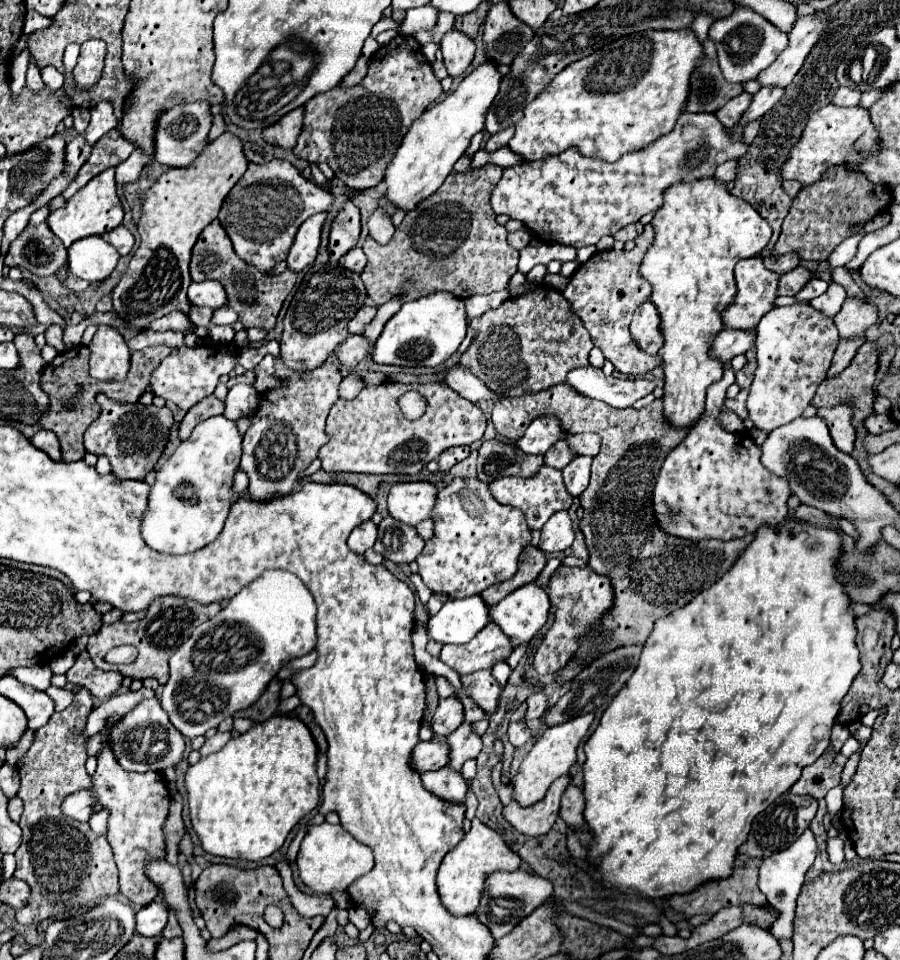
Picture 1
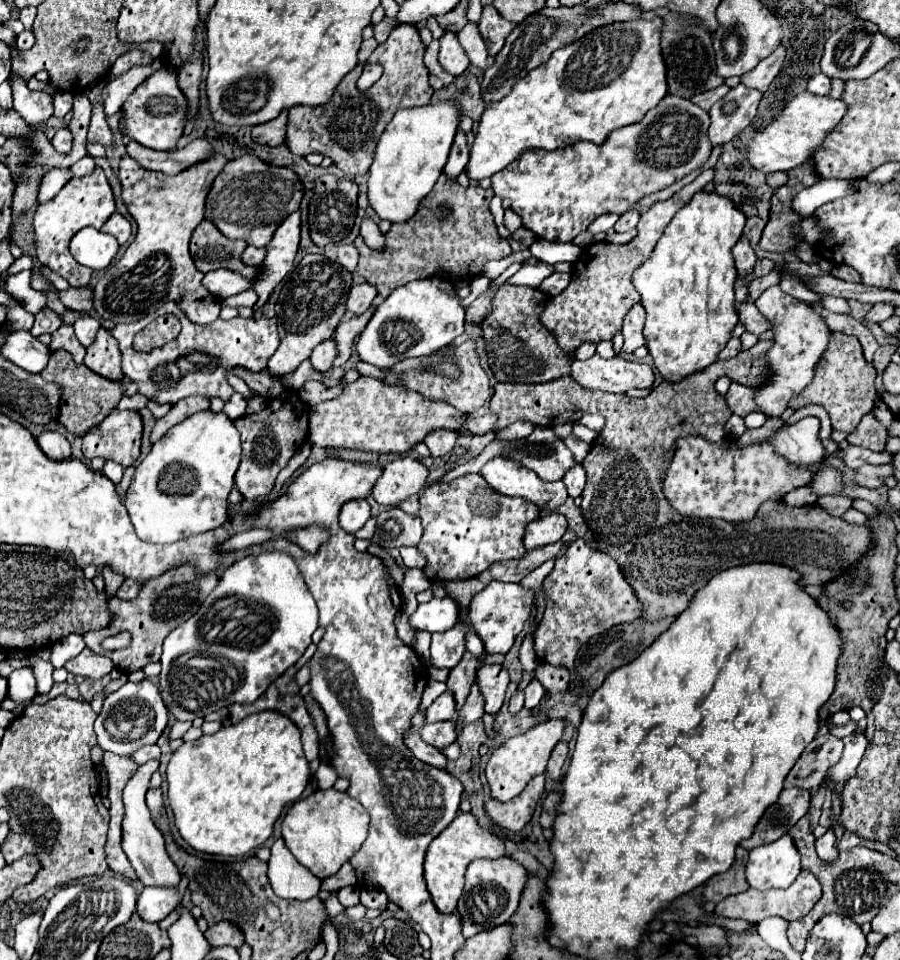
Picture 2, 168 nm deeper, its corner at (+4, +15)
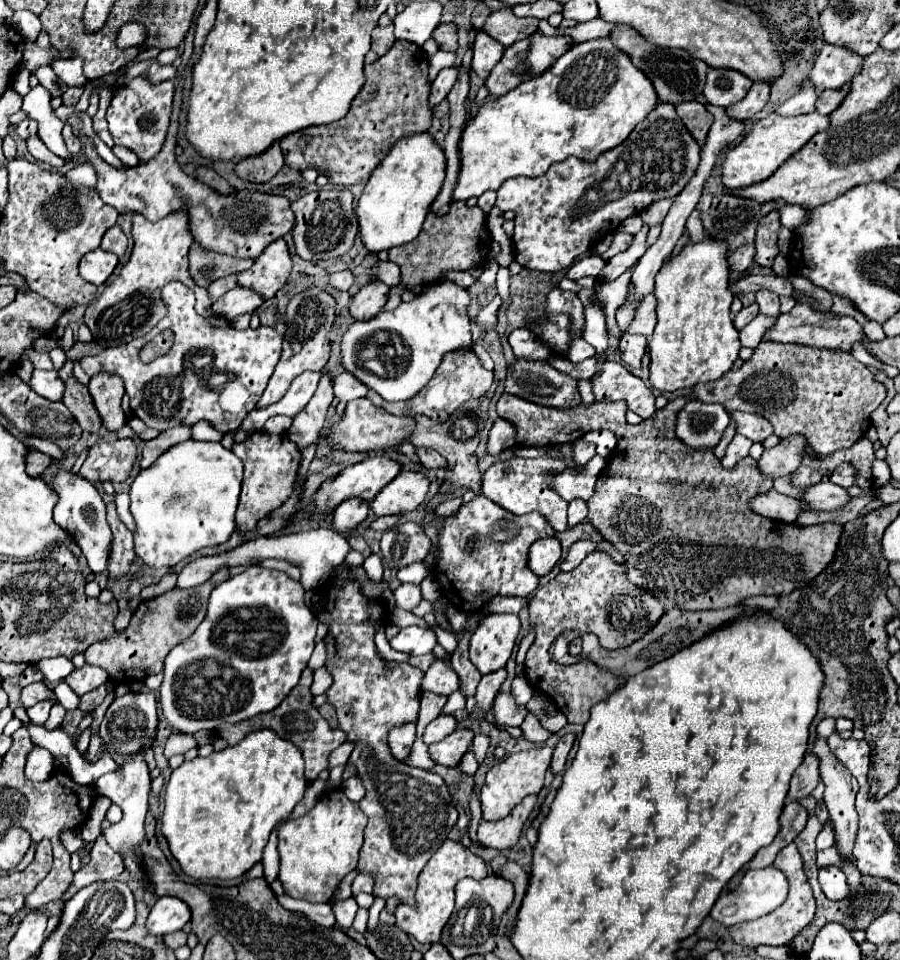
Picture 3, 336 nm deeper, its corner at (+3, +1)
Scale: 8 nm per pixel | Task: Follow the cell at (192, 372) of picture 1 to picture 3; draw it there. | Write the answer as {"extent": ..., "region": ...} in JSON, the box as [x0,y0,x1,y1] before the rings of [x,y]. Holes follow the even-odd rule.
{"extent":[83,283,283,433],"region":[[[167,283],[161,289],[161,299],[169,303],[169,311],[155,329],[121,347],[109,347],[99,355],[83,357],[83,371],[89,377],[97,373],[119,375],[125,383],[125,393],[131,397],[133,415],[157,431],[167,431],[177,425],[191,427],[197,421],[209,421],[221,433],[239,429],[273,375],[281,355],[283,333],[277,327],[263,325],[259,329],[235,329],[221,315],[197,315],[193,309],[195,295],[183,283]],[[165,329],[173,331],[171,349],[163,357],[143,363],[139,351]]]}

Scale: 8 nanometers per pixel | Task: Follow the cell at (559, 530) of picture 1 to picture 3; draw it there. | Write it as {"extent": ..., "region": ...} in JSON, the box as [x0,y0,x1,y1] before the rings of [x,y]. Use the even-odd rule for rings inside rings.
{"extent":[527,537,561,577],"region":[[[547,537],[547,539],[539,539],[537,543],[531,545],[527,565],[537,577],[543,577],[553,571],[553,567],[557,565],[559,559],[561,559],[559,541],[555,537]]]}

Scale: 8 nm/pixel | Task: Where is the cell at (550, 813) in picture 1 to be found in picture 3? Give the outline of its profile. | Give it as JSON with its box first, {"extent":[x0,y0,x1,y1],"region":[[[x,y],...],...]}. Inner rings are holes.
{"extent":[477,795,537,849],"region":[[[529,795],[521,803],[517,803],[517,807],[513,807],[513,811],[505,819],[481,821],[479,831],[477,831],[479,841],[485,847],[493,847],[493,849],[513,847],[519,841],[519,835],[523,831],[523,823],[527,821],[535,801],[537,801],[537,795]]]}

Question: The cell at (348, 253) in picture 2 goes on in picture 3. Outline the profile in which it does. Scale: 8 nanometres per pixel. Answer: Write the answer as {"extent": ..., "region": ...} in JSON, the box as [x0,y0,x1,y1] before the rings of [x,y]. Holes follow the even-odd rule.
{"extent":[329,271,353,291],"region":[[[339,271],[339,273],[329,275],[329,283],[337,291],[349,291],[349,287],[353,285],[353,275],[351,271]]]}

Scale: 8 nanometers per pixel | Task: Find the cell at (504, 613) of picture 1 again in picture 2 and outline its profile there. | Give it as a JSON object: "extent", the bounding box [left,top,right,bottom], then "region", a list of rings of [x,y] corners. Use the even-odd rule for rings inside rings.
{"extent":[468,581,534,653],"region":[[[492,581],[484,587],[468,607],[468,621],[472,621],[474,631],[484,641],[486,653],[508,653],[514,645],[516,635],[524,629],[524,623],[530,619],[534,609],[534,593],[520,583]]]}

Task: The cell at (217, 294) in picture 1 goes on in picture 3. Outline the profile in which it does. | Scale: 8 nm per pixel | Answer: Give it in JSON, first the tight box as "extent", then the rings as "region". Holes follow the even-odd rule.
{"extent":[211,287,263,319],"region":[[[235,287],[231,291],[227,291],[221,299],[217,299],[211,309],[217,313],[217,315],[223,315],[227,319],[233,319],[233,317],[239,317],[239,315],[245,315],[245,313],[253,313],[257,311],[261,305],[263,305],[263,297],[257,295],[255,291],[251,289],[245,289],[245,287]]]}

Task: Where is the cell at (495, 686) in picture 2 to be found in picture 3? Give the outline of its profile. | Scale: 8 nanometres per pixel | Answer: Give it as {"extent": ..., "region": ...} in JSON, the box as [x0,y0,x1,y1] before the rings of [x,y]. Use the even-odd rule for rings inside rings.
{"extent":[493,693,527,727],"region":[[[497,693],[495,703],[493,703],[493,711],[495,711],[497,723],[509,725],[509,727],[521,727],[521,723],[527,717],[527,709],[517,705],[515,699],[511,695],[505,695],[505,693]]]}

